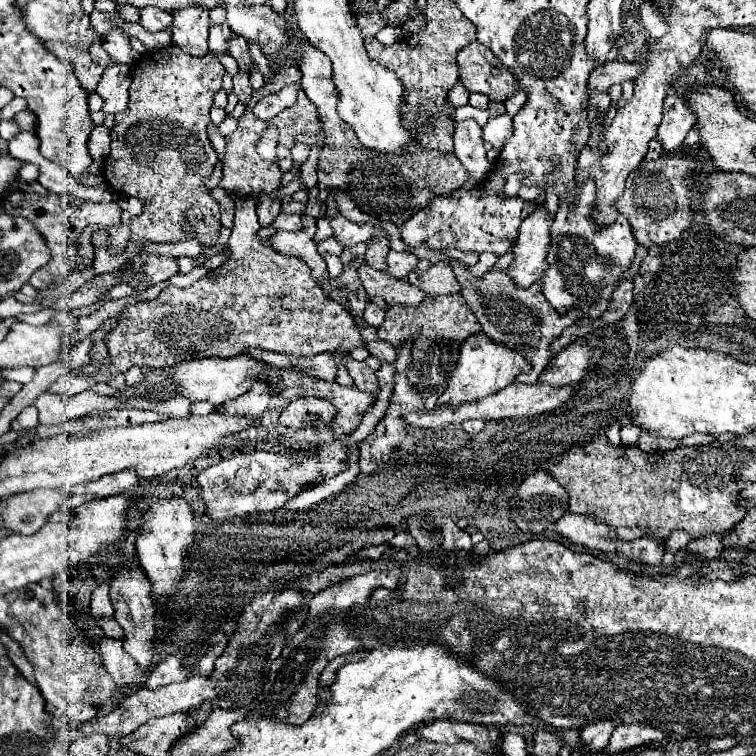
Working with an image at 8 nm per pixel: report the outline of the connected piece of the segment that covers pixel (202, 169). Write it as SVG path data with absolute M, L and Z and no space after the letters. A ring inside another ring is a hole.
M176 45L152 51L147 56L138 63L139 69L132 77L132 105L116 113L116 125L112 127L112 141L116 143L112 143L104 167L104 179L116 193L138 197L144 203L144 213L132 217L132 239L148 239L152 243L184 241L182 219L188 217L196 229L196 239L210 247L216 243L222 225L218 203L204 187L204 179L212 175L218 161L206 127L210 123L212 97L220 89L224 67L214 55L192 57ZM164 117L170 117L170 123L162 123L160 119Z

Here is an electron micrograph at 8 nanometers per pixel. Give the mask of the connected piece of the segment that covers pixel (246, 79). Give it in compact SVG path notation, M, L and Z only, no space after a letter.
M238 69L238 73L232 77L234 81L234 93L238 95L238 99L242 103L246 103L252 95L252 87L250 87L250 73L246 69Z

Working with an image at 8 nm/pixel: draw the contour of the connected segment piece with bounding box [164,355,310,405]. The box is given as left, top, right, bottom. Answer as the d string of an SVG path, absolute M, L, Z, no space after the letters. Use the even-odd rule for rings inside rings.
M236 355L232 359L202 359L202 361L188 361L188 363L180 363L174 365L170 369L164 369L166 377L174 377L174 381L180 385L180 393L192 401L210 401L214 405L222 405L230 399L238 399L244 393L248 393L252 389L252 385L256 381L266 381L270 377L270 371L296 371L296 373L304 373L310 375L308 369L304 367L276 367L276 365L266 365L266 363L258 363L256 359L248 357L248 355Z

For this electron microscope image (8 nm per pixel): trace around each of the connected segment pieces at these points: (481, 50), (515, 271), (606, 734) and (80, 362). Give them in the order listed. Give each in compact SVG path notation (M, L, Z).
M478 41L458 53L458 67L464 87L488 95L490 101L506 101L518 91L516 77L504 65L494 63L494 55Z
M540 205L536 211L524 219L520 225L520 235L514 245L516 259L510 265L512 279L520 287L530 287L540 281L548 269L548 245L550 245L550 227L554 219L548 217L548 207Z
M596 721L596 723L586 725L582 729L582 743L586 745L586 755L606 749L608 739L610 739L612 731L616 729L616 725L618 725L616 721Z
M84 339L76 347L72 347L72 351L70 351L68 359L66 359L66 365L68 365L70 371L76 369L76 367L88 367L92 363L92 359L88 355L90 349L92 349L92 343L94 343L92 339Z

